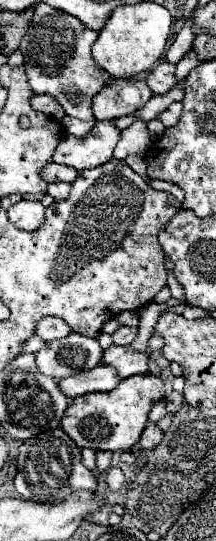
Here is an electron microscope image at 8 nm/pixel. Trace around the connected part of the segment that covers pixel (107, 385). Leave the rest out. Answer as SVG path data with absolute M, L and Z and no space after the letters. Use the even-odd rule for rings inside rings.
M99 364L93 370L79 372L77 376L69 376L61 382L61 390L69 400L91 394L91 392L105 392L105 390L115 390L121 378L117 376L117 370L107 364Z

